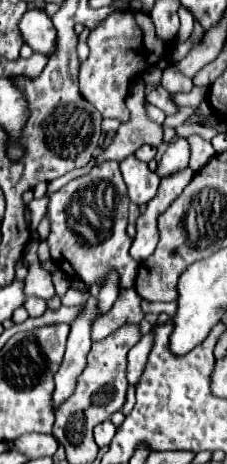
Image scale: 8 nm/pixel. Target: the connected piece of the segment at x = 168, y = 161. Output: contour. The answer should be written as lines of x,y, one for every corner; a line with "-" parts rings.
177,139
169,145
169,149
165,151
164,155
155,169
155,173
163,179
167,175
179,173
188,166
190,158
190,148
187,139

